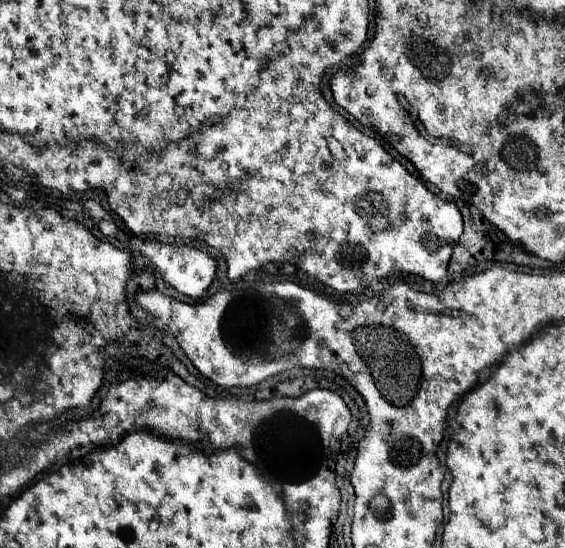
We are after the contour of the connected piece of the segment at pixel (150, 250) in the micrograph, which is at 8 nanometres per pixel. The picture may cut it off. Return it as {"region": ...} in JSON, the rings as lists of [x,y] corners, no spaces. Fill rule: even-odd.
{"region":[[[138,237],[128,239],[130,247],[133,250],[140,251],[150,263],[152,267],[162,275],[162,279],[174,287],[178,293],[188,295],[188,297],[202,297],[204,291],[210,287],[214,273],[216,273],[216,259],[210,257],[208,253],[194,249],[194,247],[177,247],[168,243],[158,241],[142,240]]]}

